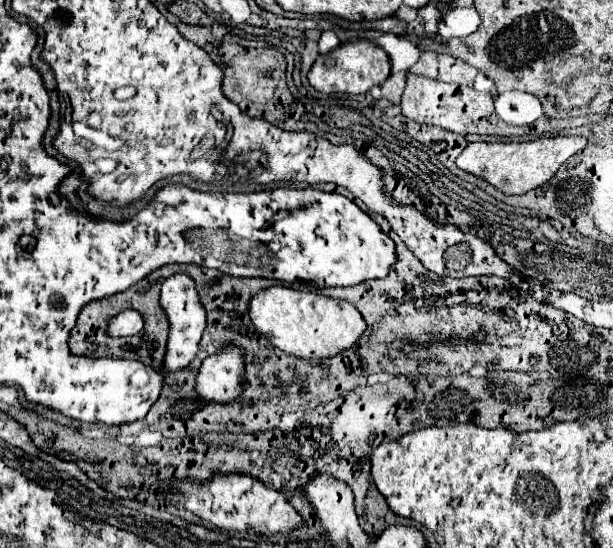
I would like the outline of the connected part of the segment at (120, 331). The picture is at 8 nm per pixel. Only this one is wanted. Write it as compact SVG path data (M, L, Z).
M124 309L108 319L106 331L112 337L124 337L124 335L136 335L138 331L142 331L142 327L144 327L142 315L134 309Z

